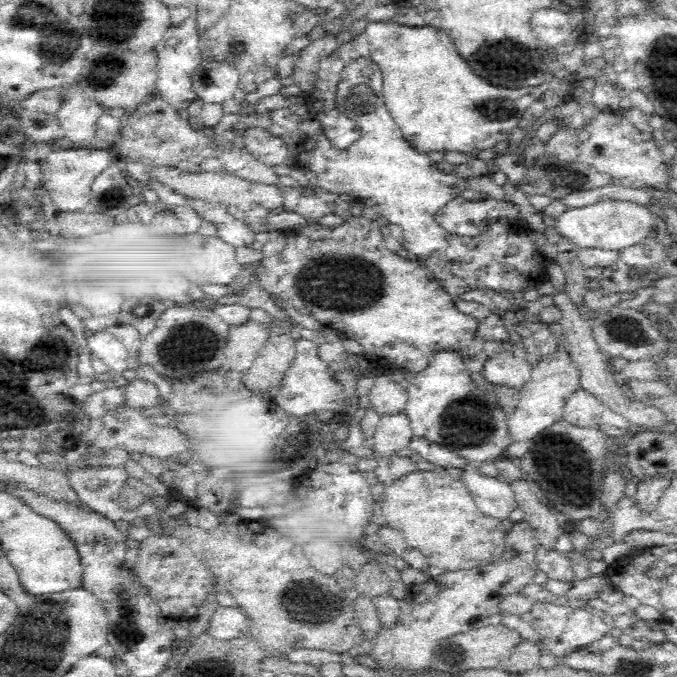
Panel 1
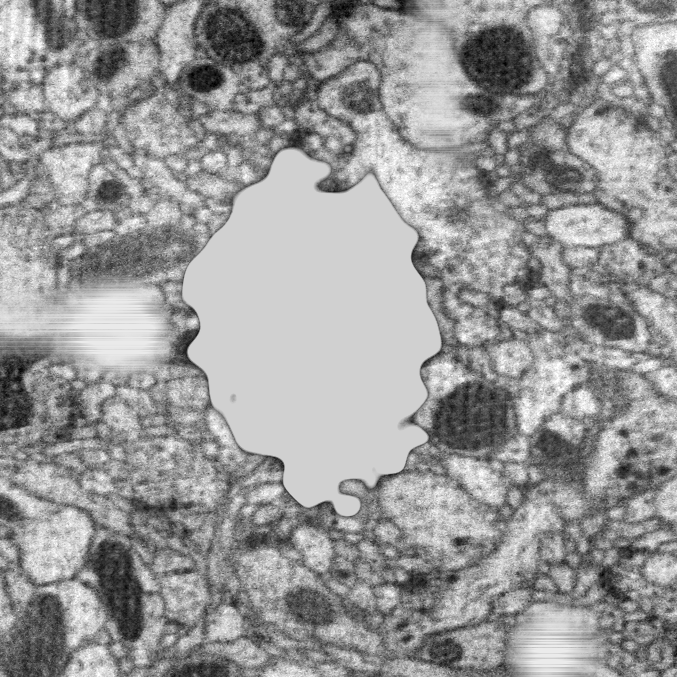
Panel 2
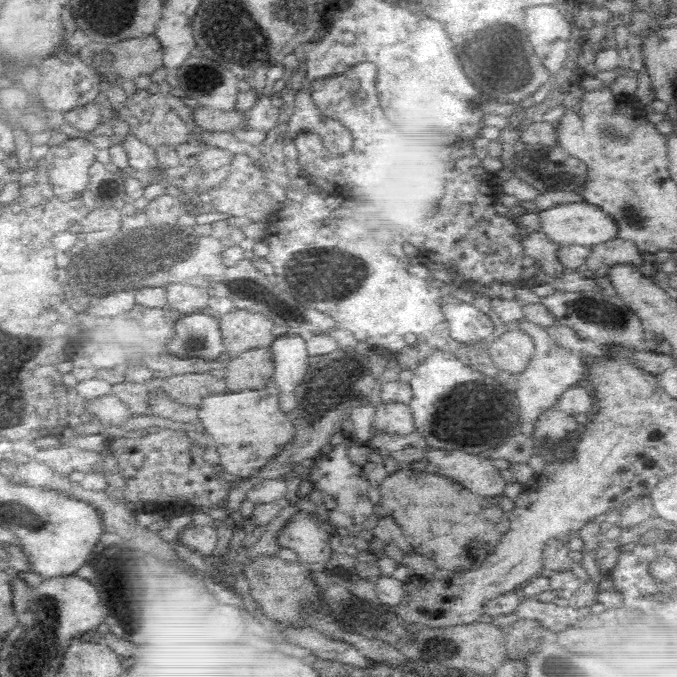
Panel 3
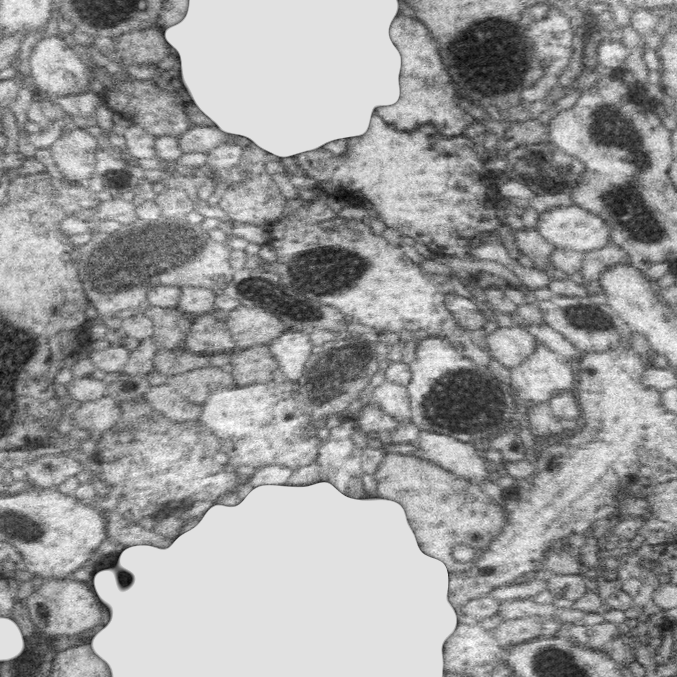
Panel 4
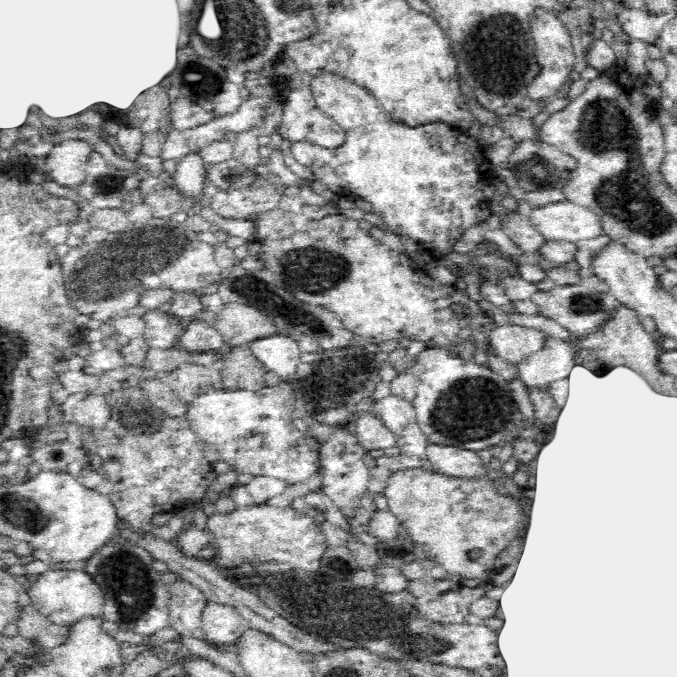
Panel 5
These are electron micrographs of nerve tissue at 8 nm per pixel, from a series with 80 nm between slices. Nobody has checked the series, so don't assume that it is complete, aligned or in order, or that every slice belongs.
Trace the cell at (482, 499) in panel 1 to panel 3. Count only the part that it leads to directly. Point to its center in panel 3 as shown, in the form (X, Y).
(472, 471)

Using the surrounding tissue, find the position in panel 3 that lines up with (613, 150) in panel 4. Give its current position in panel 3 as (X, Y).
(609, 149)

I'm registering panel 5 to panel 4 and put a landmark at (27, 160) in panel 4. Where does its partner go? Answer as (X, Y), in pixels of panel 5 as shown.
(21, 171)

